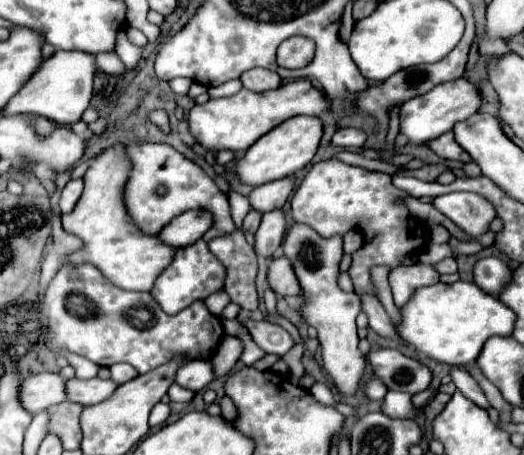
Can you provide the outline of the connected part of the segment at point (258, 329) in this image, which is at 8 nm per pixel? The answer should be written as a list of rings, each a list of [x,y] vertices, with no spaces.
[[[245,320],[245,328],[249,330],[249,334],[253,336],[253,340],[267,354],[283,356],[293,346],[292,337],[279,324],[273,324],[273,322],[267,322],[267,320],[261,320],[261,322]]]

